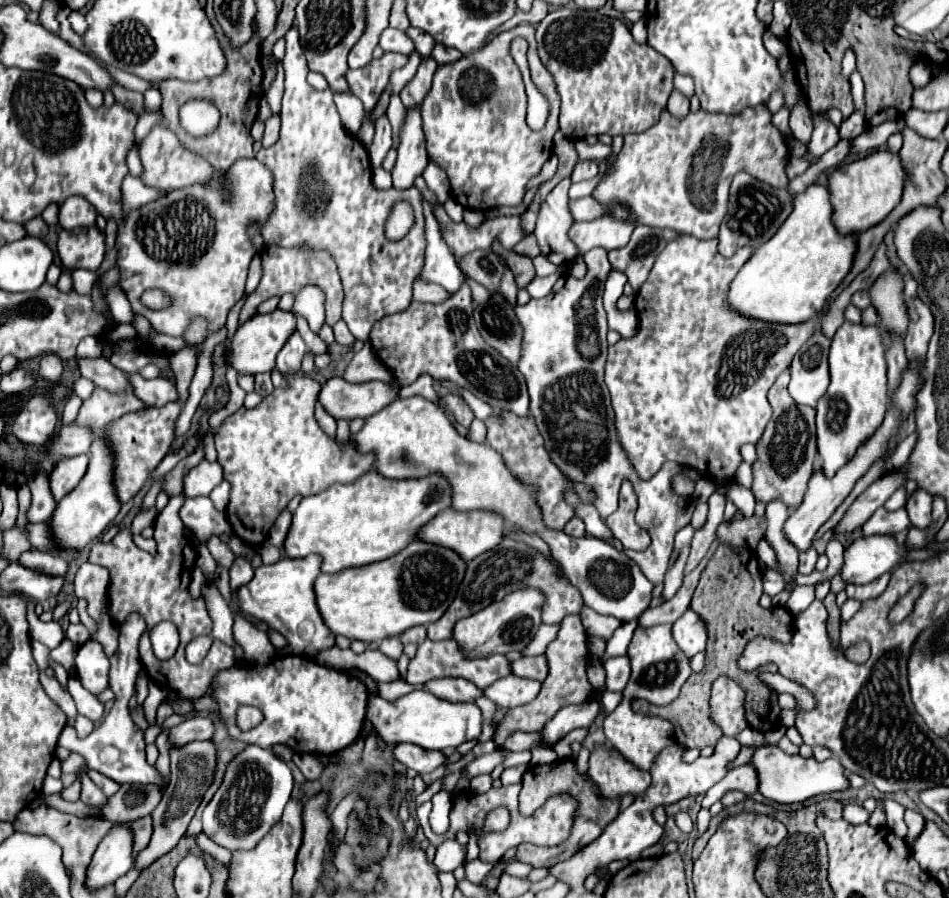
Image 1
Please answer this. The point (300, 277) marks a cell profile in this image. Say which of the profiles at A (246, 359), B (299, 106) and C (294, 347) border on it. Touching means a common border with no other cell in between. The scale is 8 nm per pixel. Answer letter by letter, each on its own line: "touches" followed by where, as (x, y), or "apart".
A: touches (247, 319)
B: touches (330, 257)
C: apart

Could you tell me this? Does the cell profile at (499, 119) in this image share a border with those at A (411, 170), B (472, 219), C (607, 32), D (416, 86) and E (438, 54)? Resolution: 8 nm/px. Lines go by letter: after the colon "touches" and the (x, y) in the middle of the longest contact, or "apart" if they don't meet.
A: touches (423, 132)
B: touches (474, 210)
C: touches (551, 74)
D: touches (430, 86)
E: touches (451, 62)

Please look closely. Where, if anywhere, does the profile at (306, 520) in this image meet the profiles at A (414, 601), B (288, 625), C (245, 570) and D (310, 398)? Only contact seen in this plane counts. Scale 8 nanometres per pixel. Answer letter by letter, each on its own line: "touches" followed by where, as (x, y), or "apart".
A: touches (370, 562)
B: touches (306, 556)
C: apart
D: touches (337, 482)

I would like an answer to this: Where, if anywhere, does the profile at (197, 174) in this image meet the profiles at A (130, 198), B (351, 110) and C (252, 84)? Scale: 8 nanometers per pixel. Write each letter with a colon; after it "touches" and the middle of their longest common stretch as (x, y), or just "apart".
A: touches (153, 186)
B: apart
C: touches (188, 148)

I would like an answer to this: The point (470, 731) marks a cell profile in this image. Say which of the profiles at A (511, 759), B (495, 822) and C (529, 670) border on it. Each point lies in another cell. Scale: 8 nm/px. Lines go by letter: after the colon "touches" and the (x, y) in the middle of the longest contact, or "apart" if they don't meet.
A: apart
B: apart
C: apart

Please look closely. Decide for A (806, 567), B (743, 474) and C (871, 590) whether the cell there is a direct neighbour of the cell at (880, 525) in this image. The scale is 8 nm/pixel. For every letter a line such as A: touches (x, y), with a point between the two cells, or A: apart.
A: apart
B: apart
C: apart

